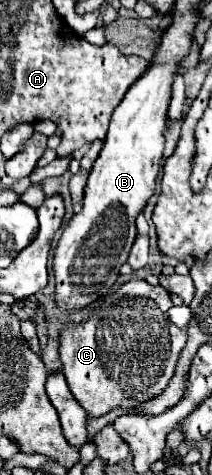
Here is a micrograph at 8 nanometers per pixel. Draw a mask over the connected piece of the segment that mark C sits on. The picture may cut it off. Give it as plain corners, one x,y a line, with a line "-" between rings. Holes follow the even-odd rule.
131,279
129,283
121,285
117,291
111,291
101,305
95,305
93,315
79,327
67,327
61,335
61,361
63,361
63,375
69,385
69,391
79,401
79,405
91,415
101,417
115,407
129,409
137,407
157,395
169,385
175,365
179,359
181,349
187,341
187,331
175,327
169,321
169,307
173,307
167,289
153,287
143,279
-
139,323
139,337
133,337
133,329

